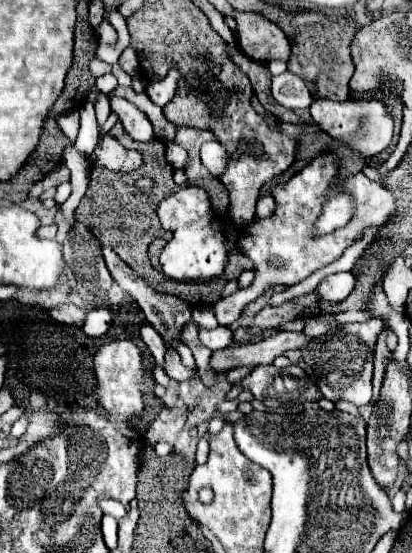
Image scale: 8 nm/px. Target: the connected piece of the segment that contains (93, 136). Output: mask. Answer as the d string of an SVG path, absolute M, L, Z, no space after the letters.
M87 101L83 108L79 109L80 128L79 136L75 140L75 148L83 152L85 156L91 156L93 148L99 142L99 124L96 119L93 102Z

